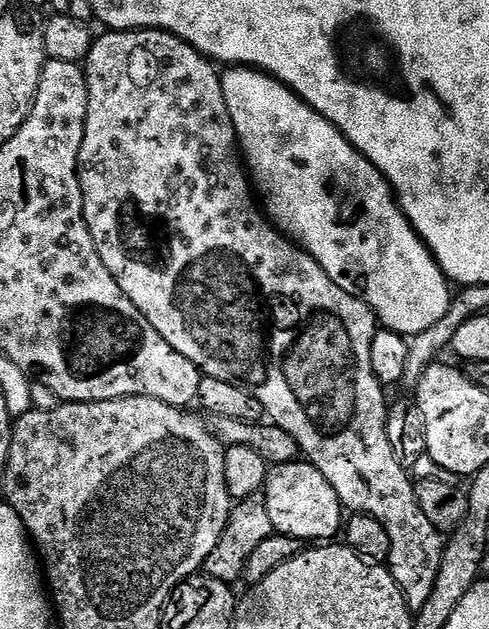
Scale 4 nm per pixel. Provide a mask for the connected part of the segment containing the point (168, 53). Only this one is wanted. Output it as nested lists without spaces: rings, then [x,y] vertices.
[[[133,29],[131,31],[108,31],[105,37],[97,36],[92,43],[82,68],[88,79],[88,110],[84,124],[84,138],[80,148],[80,162],[76,170],[80,176],[82,199],[84,200],[84,218],[90,227],[90,235],[94,239],[94,247],[106,263],[110,275],[122,287],[124,294],[142,311],[142,315],[178,351],[178,355],[186,355],[190,363],[200,368],[201,374],[214,379],[226,379],[226,383],[240,385],[248,389],[262,403],[267,420],[271,424],[282,427],[298,443],[301,454],[308,464],[322,475],[326,475],[326,483],[334,487],[341,506],[345,510],[365,513],[386,527],[386,535],[390,535],[390,555],[386,568],[392,574],[394,583],[402,591],[408,608],[415,611],[430,599],[430,591],[434,589],[434,579],[438,579],[438,567],[442,567],[445,534],[426,519],[422,507],[418,507],[416,487],[409,470],[398,463],[394,455],[394,447],[390,447],[388,438],[389,402],[384,402],[385,386],[374,375],[374,367],[370,363],[370,347],[374,343],[374,335],[378,332],[378,322],[372,308],[354,295],[342,291],[334,279],[322,271],[322,267],[310,254],[304,252],[299,245],[288,240],[267,216],[262,212],[249,174],[242,164],[238,152],[236,132],[230,119],[230,111],[226,107],[226,99],[222,95],[221,74],[217,66],[186,43],[174,33],[165,33],[162,29]]]

